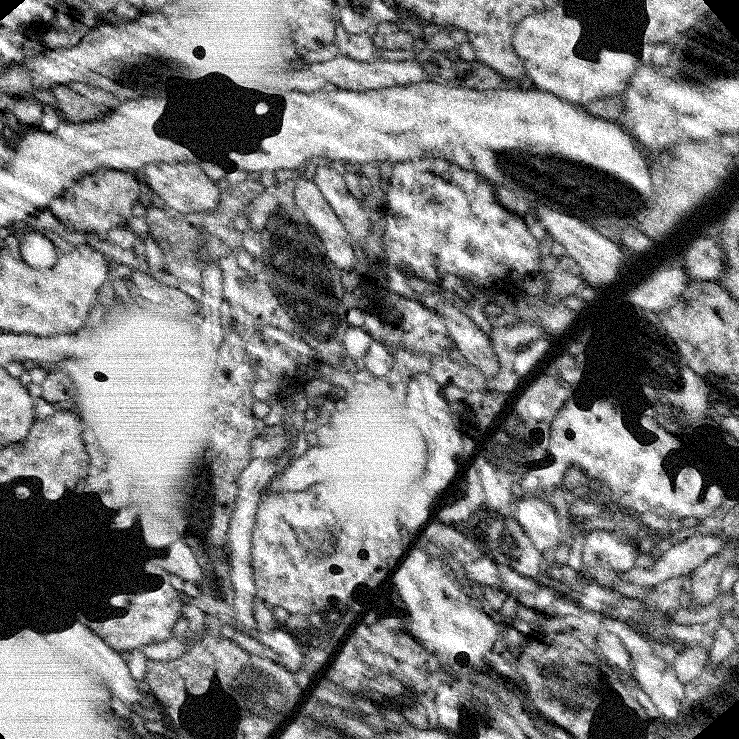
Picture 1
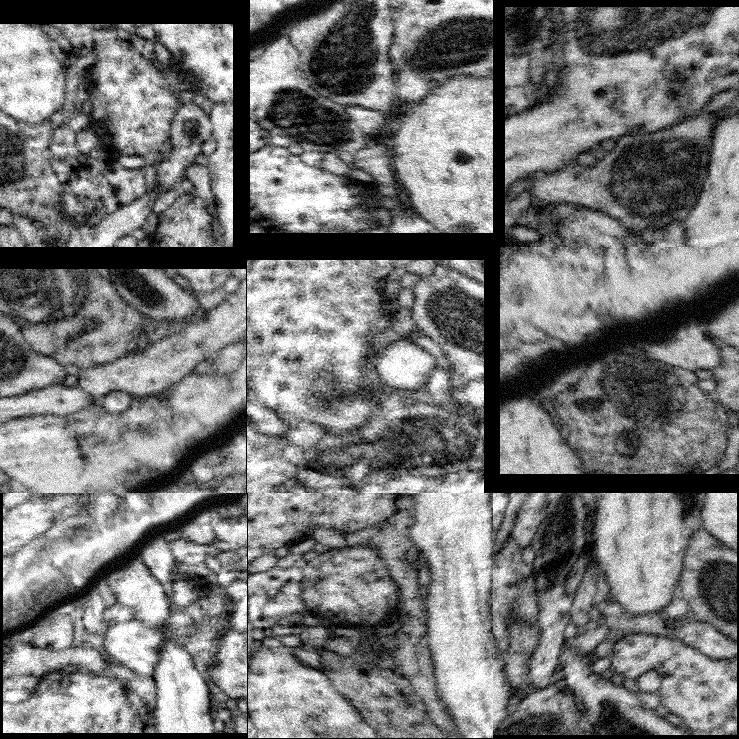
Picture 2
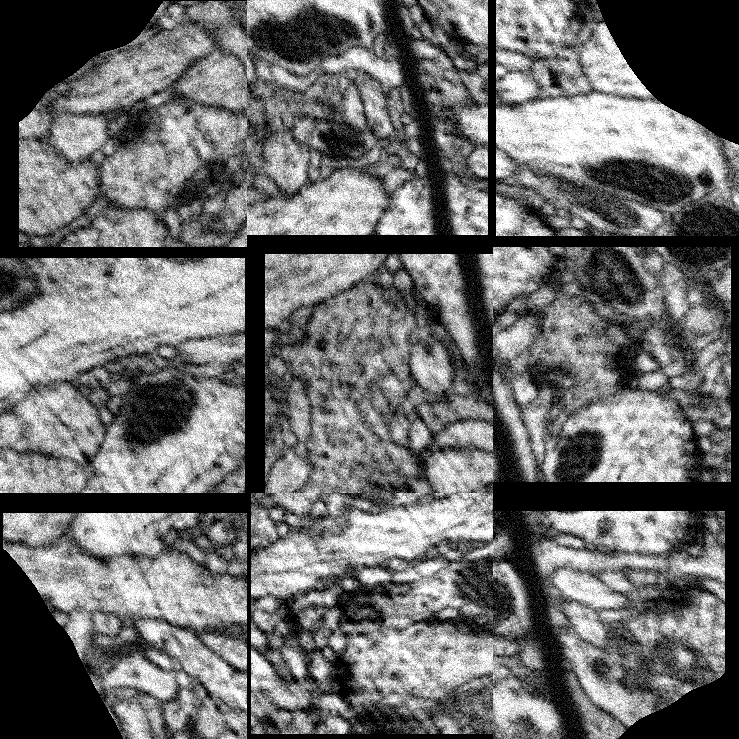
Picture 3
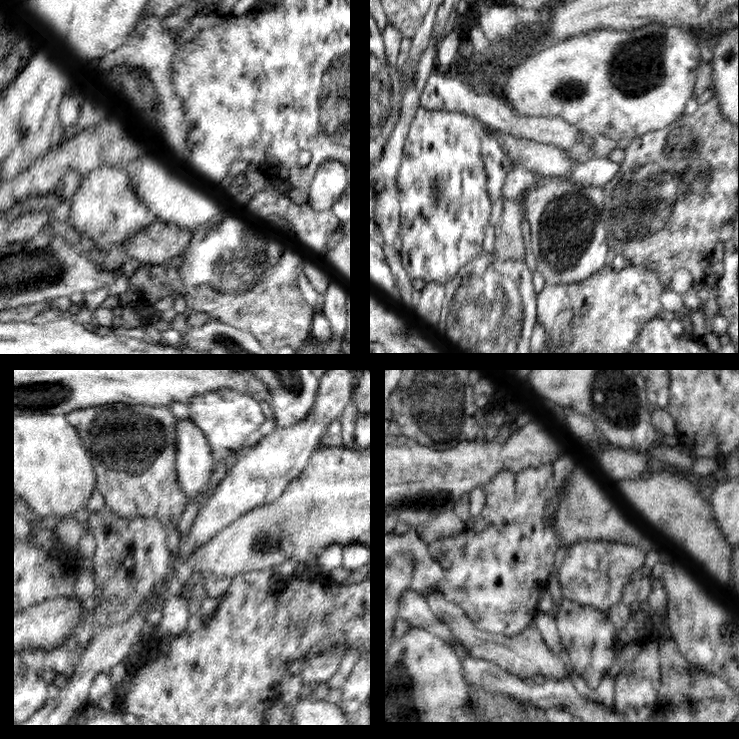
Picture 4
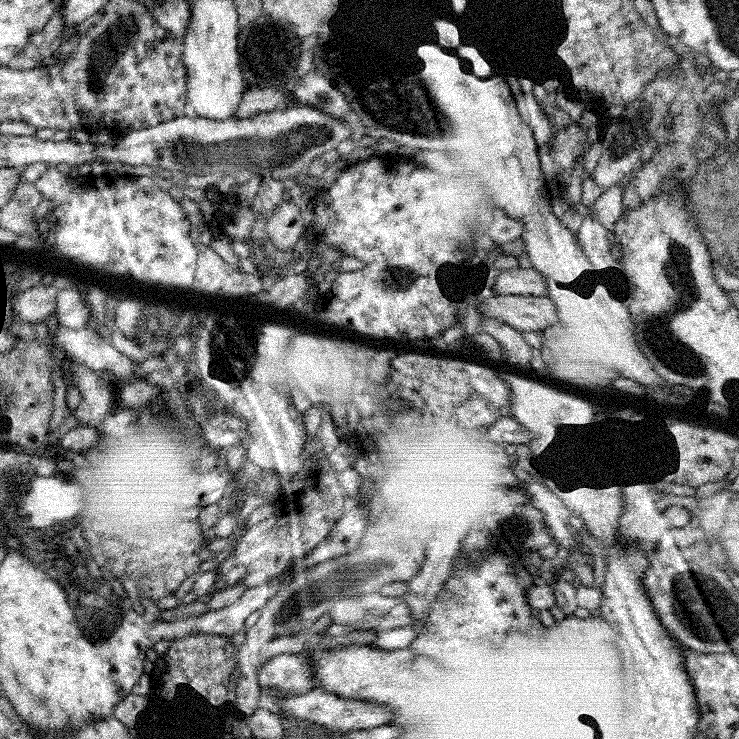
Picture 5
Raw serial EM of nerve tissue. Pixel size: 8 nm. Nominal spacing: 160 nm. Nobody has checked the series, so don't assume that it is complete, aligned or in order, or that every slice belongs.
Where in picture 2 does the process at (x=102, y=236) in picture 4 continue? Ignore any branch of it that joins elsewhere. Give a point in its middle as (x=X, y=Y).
(x=507, y=586)

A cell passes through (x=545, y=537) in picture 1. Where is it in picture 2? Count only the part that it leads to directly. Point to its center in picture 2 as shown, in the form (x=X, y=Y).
(x=405, y=365)

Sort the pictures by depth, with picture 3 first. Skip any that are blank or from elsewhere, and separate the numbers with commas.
3, 5, 1, 2, 4

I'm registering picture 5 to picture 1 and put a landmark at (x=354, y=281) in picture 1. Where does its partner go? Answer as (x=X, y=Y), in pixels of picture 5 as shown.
(x=433, y=322)

